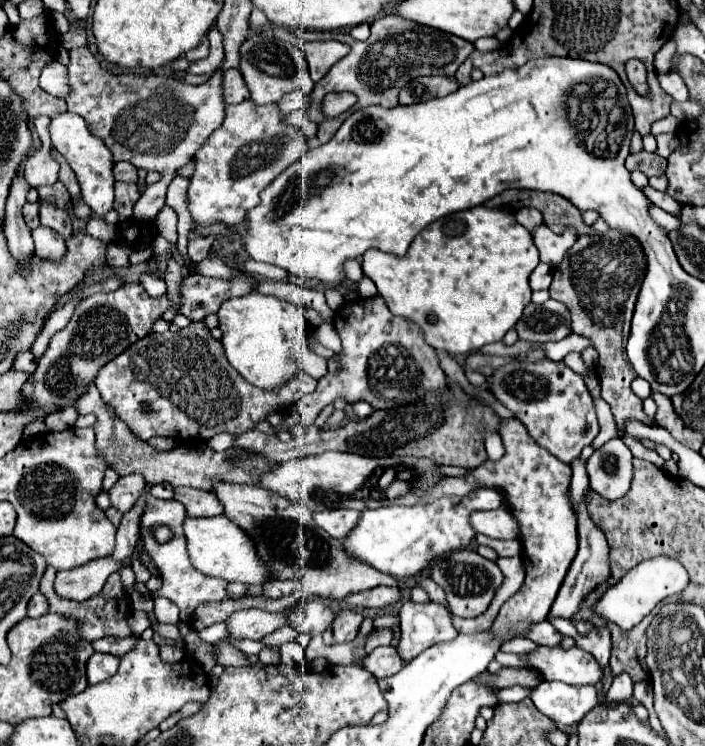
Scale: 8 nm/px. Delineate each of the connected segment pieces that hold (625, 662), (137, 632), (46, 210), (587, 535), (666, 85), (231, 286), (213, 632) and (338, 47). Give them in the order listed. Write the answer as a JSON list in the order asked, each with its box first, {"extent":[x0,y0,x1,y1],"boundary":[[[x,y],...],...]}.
[{"extent":[610,615,654,683],"boundary":[[[654,615],[642,619],[632,631],[620,631],[618,637],[612,635],[612,657],[610,657],[610,673],[618,677],[620,673],[628,673],[634,683],[646,681],[650,669],[646,667],[646,627]]]},{"extent":[128,611,150,637],"boundary":[[[134,611],[132,617],[128,619],[128,625],[130,625],[130,629],[132,629],[132,637],[140,637],[142,631],[150,627],[150,619],[148,619],[148,615],[142,613],[142,611]]]},{"extent":[40,203,72,239],"boundary":[[[40,203],[40,223],[54,229],[58,235],[62,235],[62,239],[72,237],[72,221],[64,209]]]},{"extent":[550,495,610,619],"boundary":[[[584,495],[582,503],[578,505],[578,555],[570,565],[568,575],[556,595],[556,601],[552,605],[552,611],[550,611],[550,617],[564,617],[564,619],[570,619],[582,599],[588,595],[590,589],[594,589],[598,583],[604,583],[608,577],[610,577],[610,567],[608,567],[608,543],[606,543],[606,537],[602,535],[602,531],[598,531],[596,523],[590,519],[590,513],[588,513],[588,497]]]},{"extent":[658,71,688,101],"boundary":[[[674,71],[666,73],[666,75],[658,75],[658,81],[660,81],[660,87],[672,95],[674,101],[686,101],[688,99],[688,87],[686,83],[682,81],[682,77]]]},{"extent":[178,273,254,321],"boundary":[[[190,273],[181,283],[181,302],[178,313],[202,321],[206,315],[216,313],[220,305],[230,297],[242,297],[254,289],[252,277],[214,279],[200,273]]]},{"extent":[198,623,226,643],"boundary":[[[222,623],[210,625],[210,627],[202,629],[202,631],[198,631],[198,637],[204,643],[218,643],[218,641],[222,641],[226,637],[226,625],[222,625]]]},{"extent":[272,27,350,83],"boundary":[[[272,27],[272,31],[282,41],[294,43],[306,55],[314,83],[320,81],[330,71],[330,67],[334,63],[338,63],[342,57],[346,57],[350,53],[350,47],[346,43],[340,43],[340,41],[312,41],[310,43],[310,41],[298,39],[290,31],[286,31],[284,27]]]}]

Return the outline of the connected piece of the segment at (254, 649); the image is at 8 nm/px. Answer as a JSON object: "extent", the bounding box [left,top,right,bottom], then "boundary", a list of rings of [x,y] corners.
{"extent":[234,639,264,655],"boundary":[[[246,639],[246,641],[234,641],[234,647],[236,647],[236,649],[240,649],[242,653],[258,655],[258,653],[262,651],[264,643],[262,643],[262,641],[250,641],[250,639]]]}

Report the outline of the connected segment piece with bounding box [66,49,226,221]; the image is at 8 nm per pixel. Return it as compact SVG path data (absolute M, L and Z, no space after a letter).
M74 49L70 51L68 83L72 87L72 95L66 97L68 111L74 111L88 121L94 135L102 137L106 147L112 151L114 161L130 161L140 169L162 173L162 179L150 185L134 205L134 219L150 221L158 215L166 199L166 189L176 171L192 161L194 153L202 147L202 143L206 143L210 133L216 131L226 117L226 105L222 99L222 71L216 71L202 85L184 85L178 79L166 75L110 75L110 71L102 67L102 63L94 57L94 53L90 53L90 49Z

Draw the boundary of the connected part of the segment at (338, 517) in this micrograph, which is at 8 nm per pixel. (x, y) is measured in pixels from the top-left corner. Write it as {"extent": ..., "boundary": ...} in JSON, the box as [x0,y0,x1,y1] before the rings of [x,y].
{"extent":[312,509,358,539],"boundary":[[[332,509],[332,511],[320,511],[314,513],[312,519],[314,523],[324,529],[330,537],[334,539],[344,539],[350,531],[350,527],[354,527],[356,519],[358,519],[358,511],[352,509]]]}

